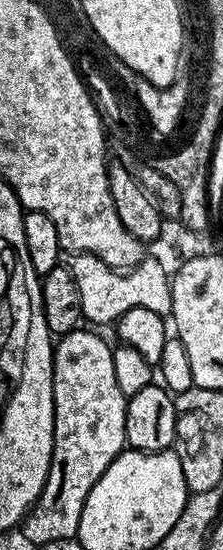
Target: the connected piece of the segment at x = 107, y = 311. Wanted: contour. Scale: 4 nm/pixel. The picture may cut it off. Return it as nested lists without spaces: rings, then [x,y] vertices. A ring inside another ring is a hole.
[[[68,250],[62,255],[61,265],[73,276],[73,284],[77,284],[84,319],[88,323],[96,322],[91,323],[96,327],[118,323],[129,308],[149,308],[158,314],[170,315],[172,275],[169,270],[167,274],[166,268],[151,256],[144,257],[142,262],[124,272],[113,269],[89,252]]]

